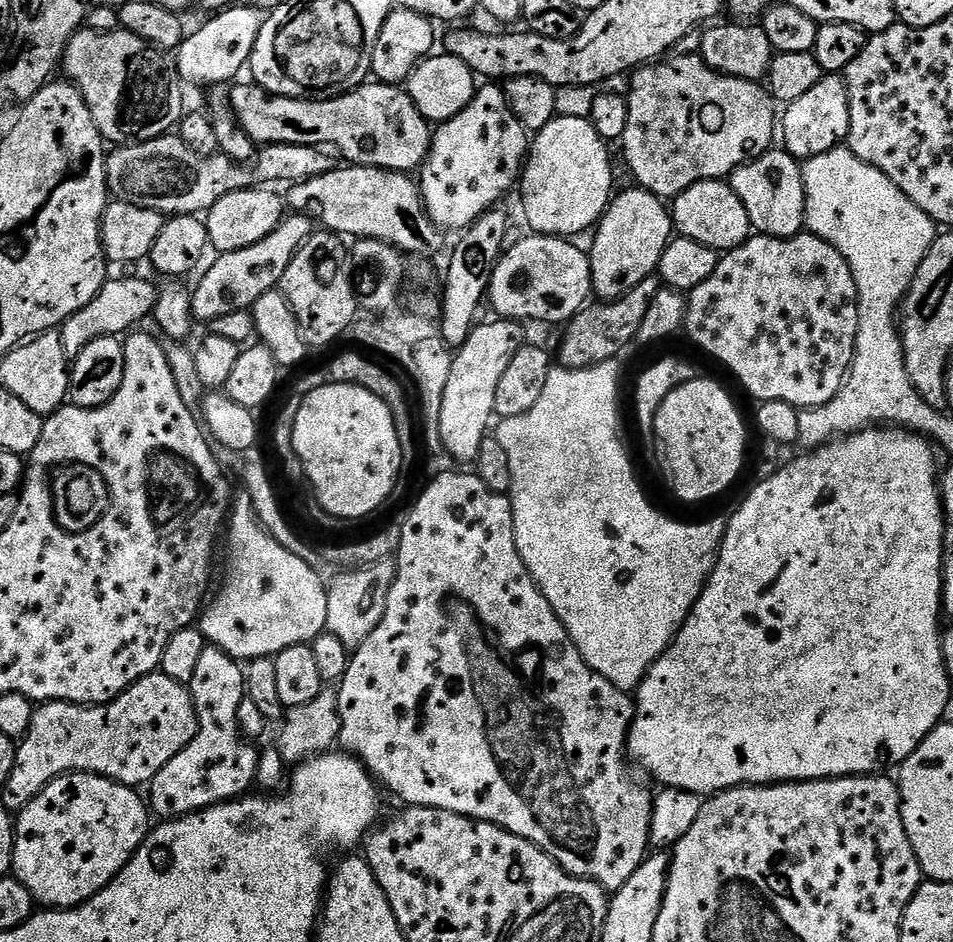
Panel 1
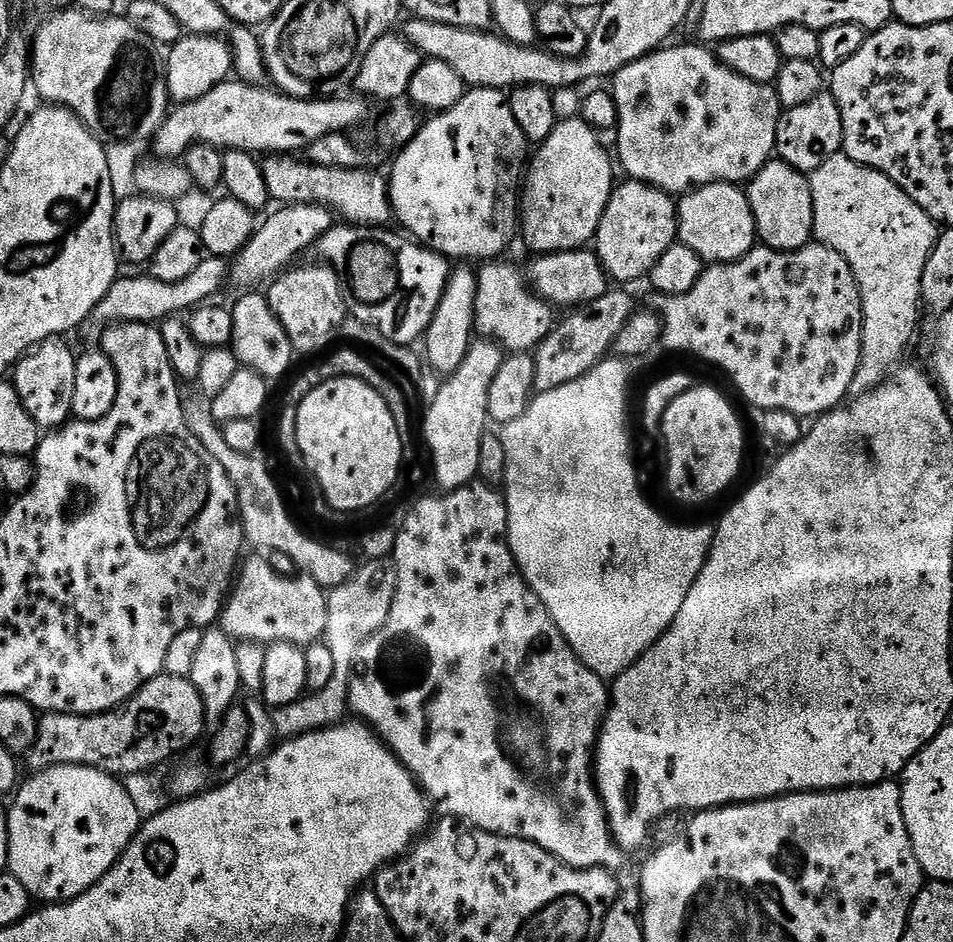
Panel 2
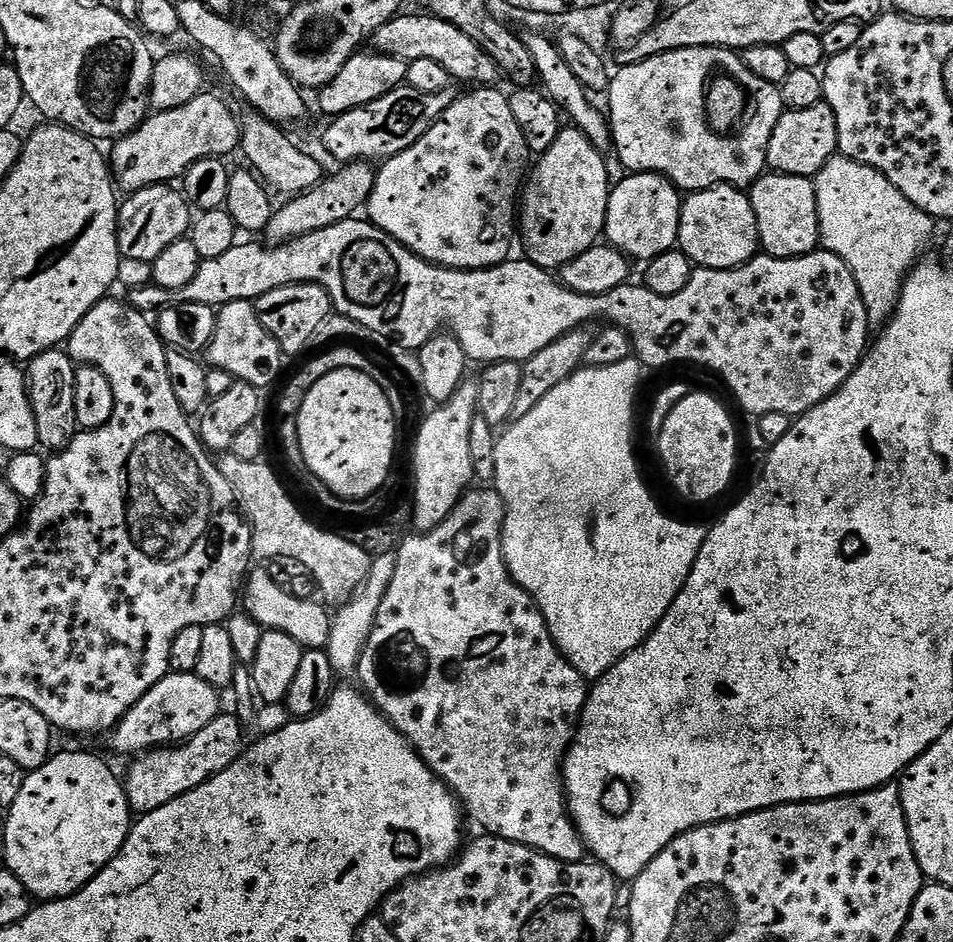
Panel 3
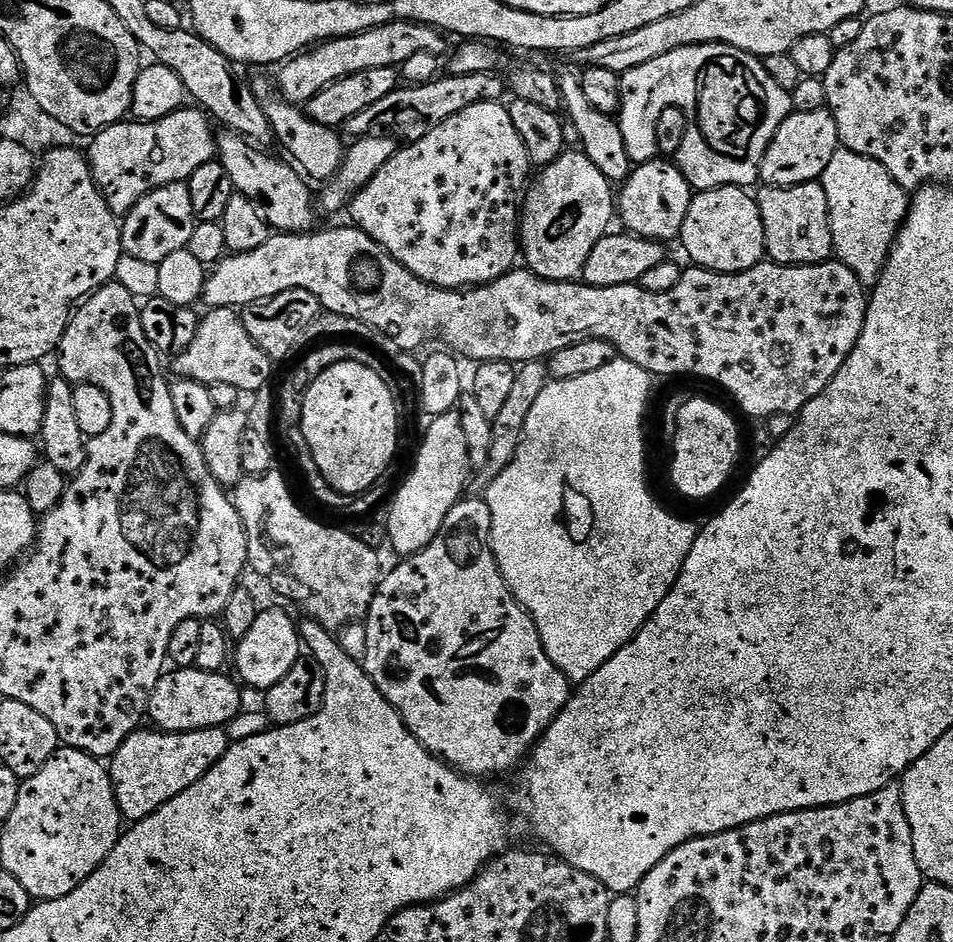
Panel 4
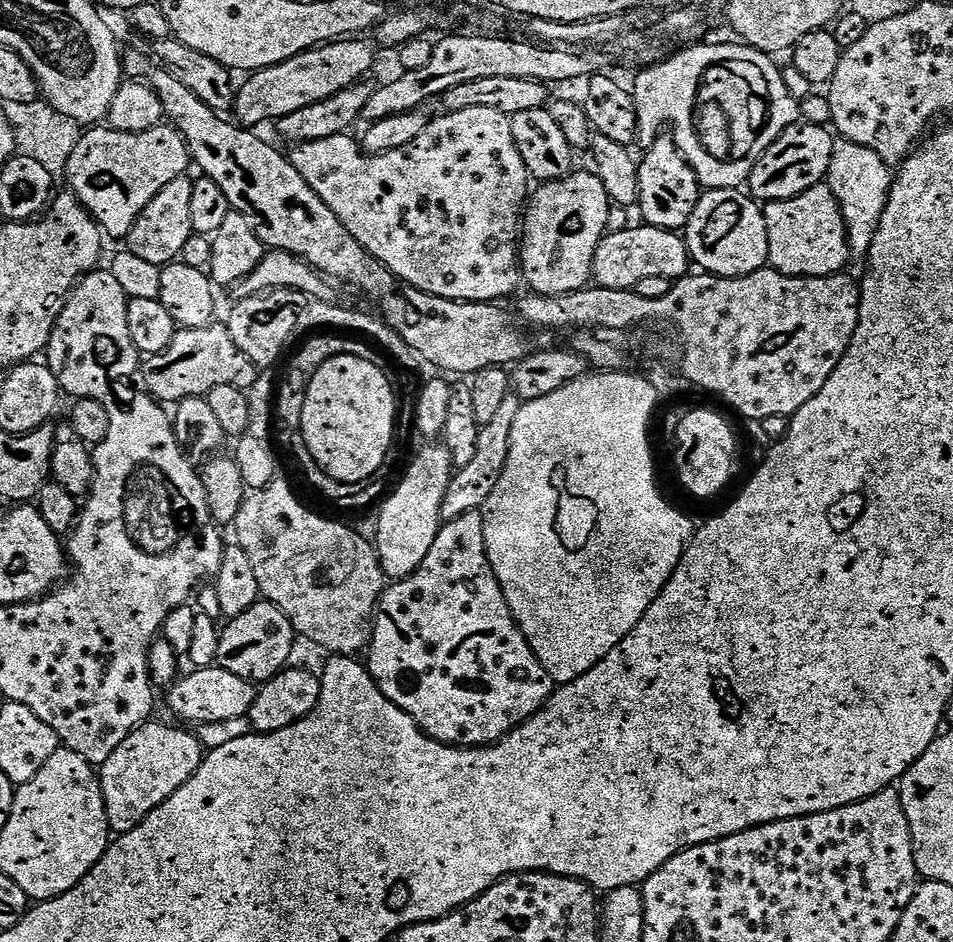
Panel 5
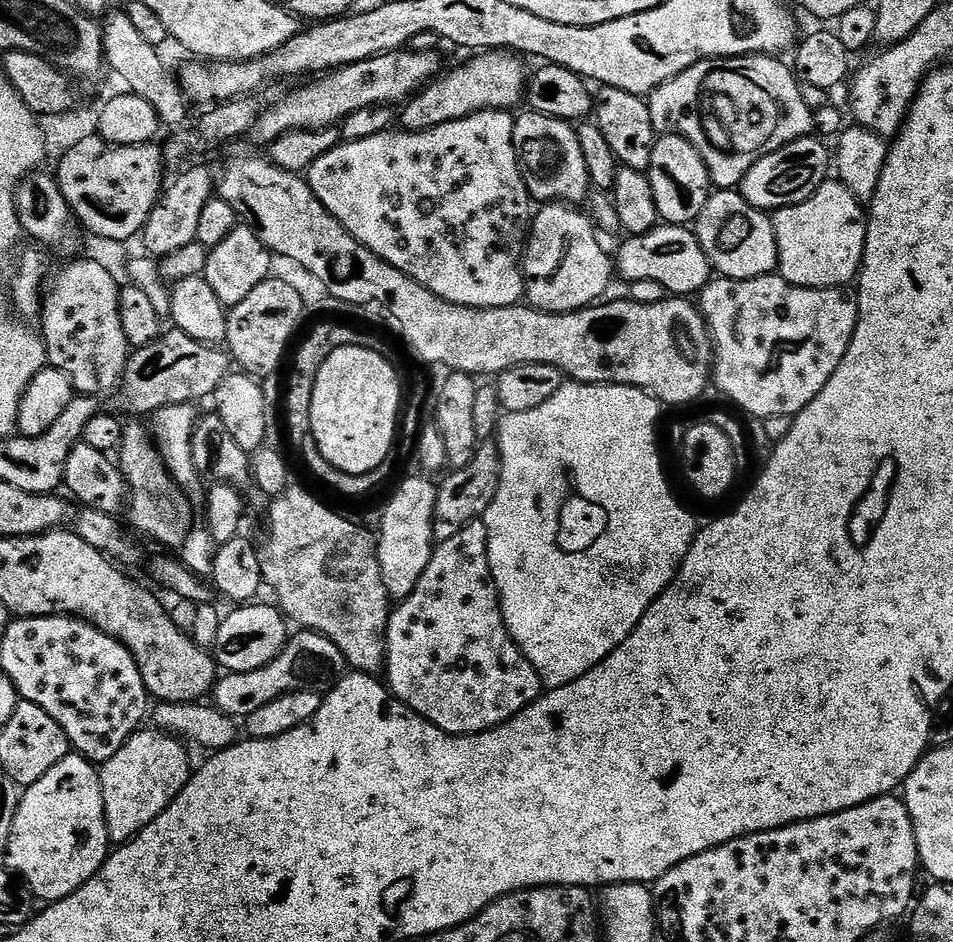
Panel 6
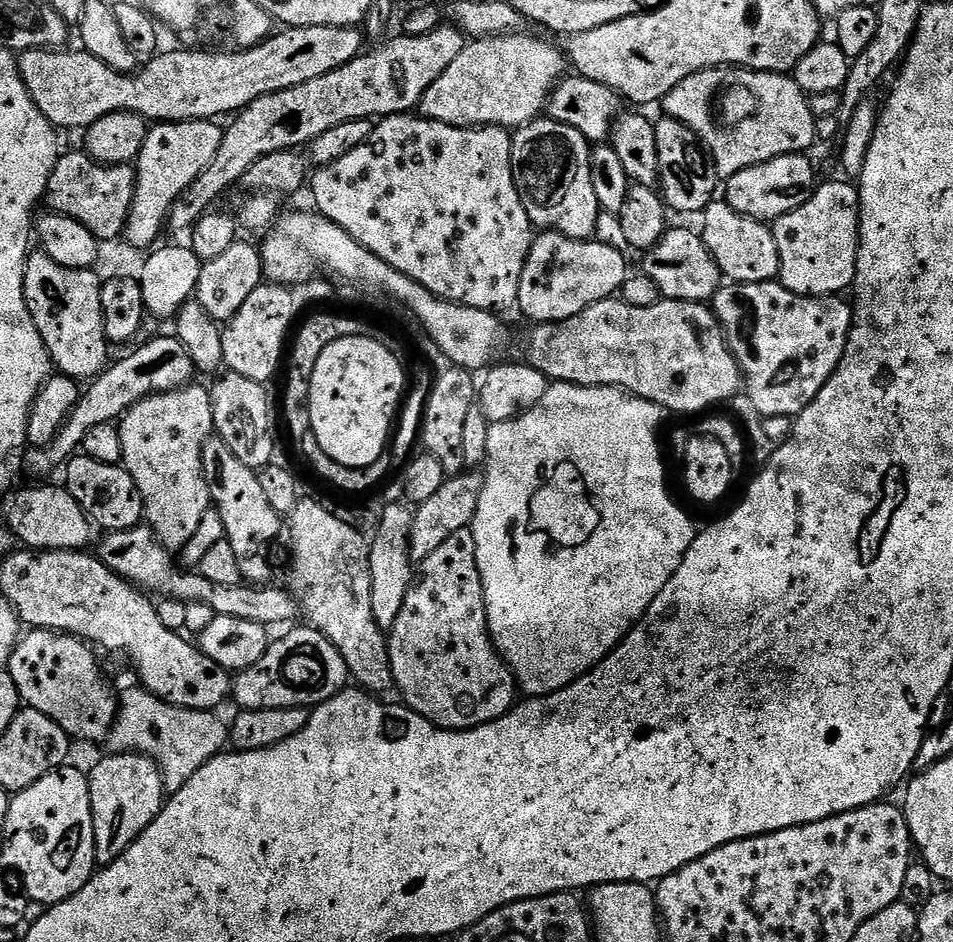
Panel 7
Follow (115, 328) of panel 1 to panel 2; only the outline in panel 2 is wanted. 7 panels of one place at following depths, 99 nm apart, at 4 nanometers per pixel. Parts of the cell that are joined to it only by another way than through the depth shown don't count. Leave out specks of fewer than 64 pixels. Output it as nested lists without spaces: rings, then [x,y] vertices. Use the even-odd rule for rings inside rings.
[[[205,255],[204,260],[198,262],[198,267],[188,277],[182,278],[182,282],[162,282],[151,274],[143,274],[136,278],[118,278],[112,283],[110,290],[106,290],[106,298],[102,298],[102,302],[98,302],[98,306],[94,306],[94,310],[86,317],[82,332],[96,338],[111,324],[159,325],[169,318],[179,317],[219,297],[216,295],[229,276],[230,264],[227,259]]]

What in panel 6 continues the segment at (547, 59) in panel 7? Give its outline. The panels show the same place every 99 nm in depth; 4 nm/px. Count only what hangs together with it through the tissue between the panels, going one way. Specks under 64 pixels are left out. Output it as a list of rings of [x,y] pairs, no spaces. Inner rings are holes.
[[[488,50],[473,56],[476,57],[469,64],[454,69],[445,80],[433,79],[399,109],[398,124],[403,131],[425,132],[439,124],[460,120],[463,116],[472,116],[476,112],[512,110],[519,100],[521,103],[525,99],[526,71],[511,51]]]

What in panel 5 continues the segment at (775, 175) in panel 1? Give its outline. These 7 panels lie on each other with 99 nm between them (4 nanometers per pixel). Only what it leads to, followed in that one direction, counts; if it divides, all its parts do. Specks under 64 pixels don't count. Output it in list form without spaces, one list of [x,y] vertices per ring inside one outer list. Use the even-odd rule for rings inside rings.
[[[827,182],[816,184],[810,190],[798,194],[789,200],[769,200],[763,205],[768,231],[768,264],[777,272],[787,276],[834,276],[845,271],[850,261],[848,245],[848,227],[844,221],[839,198],[832,192]]]

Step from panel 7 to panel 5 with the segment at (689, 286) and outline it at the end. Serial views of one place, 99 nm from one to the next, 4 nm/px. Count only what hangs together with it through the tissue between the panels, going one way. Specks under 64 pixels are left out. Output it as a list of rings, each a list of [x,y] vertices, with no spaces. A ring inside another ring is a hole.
[[[646,223],[639,227],[609,231],[600,241],[592,263],[595,287],[626,292],[636,289],[638,282],[646,278],[670,278],[675,282],[689,275],[693,262],[688,254],[688,241],[679,231],[655,228]]]

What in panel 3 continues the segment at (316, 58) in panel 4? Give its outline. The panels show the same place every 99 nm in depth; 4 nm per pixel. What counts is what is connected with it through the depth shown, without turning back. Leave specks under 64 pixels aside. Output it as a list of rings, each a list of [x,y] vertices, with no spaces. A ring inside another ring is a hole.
[[[431,14],[419,15],[395,16],[375,32],[370,41],[371,47],[384,56],[393,56],[399,60],[411,62],[416,59],[430,59],[438,62],[453,81],[461,80],[464,84],[472,84],[468,86],[492,86],[497,83],[496,79],[501,79],[502,73],[494,58],[490,58],[490,54],[486,54],[486,50],[482,50],[478,42],[466,38],[466,34],[458,30],[458,26]]]

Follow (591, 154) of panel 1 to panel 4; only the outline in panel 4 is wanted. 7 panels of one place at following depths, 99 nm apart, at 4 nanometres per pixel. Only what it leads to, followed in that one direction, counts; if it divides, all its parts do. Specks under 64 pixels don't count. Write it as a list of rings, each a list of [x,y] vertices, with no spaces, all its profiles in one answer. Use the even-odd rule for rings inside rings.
[[[566,150],[553,164],[547,165],[540,177],[531,181],[522,201],[522,215],[518,229],[518,244],[527,271],[541,276],[543,280],[575,281],[583,273],[590,250],[598,246],[603,236],[609,235],[608,223],[614,220],[614,188],[604,177],[602,170],[586,158],[583,151]]]

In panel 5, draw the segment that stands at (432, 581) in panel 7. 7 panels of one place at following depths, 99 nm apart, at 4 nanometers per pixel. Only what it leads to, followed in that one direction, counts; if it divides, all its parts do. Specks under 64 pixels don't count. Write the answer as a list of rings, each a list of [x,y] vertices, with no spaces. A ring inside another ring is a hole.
[[[479,511],[470,514],[462,514],[462,518],[449,520],[441,527],[438,538],[434,538],[434,546],[430,546],[430,554],[426,554],[426,562],[418,566],[418,570],[412,576],[404,580],[395,581],[391,586],[385,587],[384,595],[380,598],[380,606],[376,610],[376,619],[372,630],[372,643],[370,651],[367,653],[366,667],[371,672],[376,684],[428,736],[432,736],[438,742],[443,744],[452,744],[455,748],[486,748],[503,739],[504,736],[510,735],[512,729],[525,724],[544,703],[546,703],[554,691],[554,685],[550,674],[546,674],[546,666],[538,662],[534,650],[526,642],[506,598],[502,594],[502,586],[490,566],[490,558],[486,554],[486,523],[485,517]]]

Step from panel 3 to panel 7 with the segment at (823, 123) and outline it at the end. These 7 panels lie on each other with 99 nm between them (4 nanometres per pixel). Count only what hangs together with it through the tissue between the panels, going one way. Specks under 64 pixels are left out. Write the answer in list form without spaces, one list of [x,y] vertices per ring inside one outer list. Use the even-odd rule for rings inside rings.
[[[795,152],[782,158],[774,158],[770,162],[762,162],[758,166],[750,166],[746,170],[738,170],[738,174],[727,177],[722,188],[723,199],[729,206],[738,210],[738,214],[746,214],[755,220],[775,222],[786,214],[798,210],[812,196],[818,187],[816,168],[812,165],[811,155]]]

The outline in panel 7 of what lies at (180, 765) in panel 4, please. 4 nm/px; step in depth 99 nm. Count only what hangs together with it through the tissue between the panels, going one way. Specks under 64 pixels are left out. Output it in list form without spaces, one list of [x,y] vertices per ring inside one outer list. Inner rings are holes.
[[[139,752],[108,754],[87,773],[90,806],[94,818],[94,850],[96,863],[107,866],[115,862],[142,833],[166,803],[164,774],[155,760]]]

